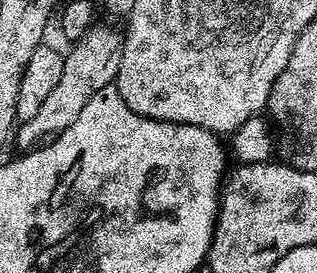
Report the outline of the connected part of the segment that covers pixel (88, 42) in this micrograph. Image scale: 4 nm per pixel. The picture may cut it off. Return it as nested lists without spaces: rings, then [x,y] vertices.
[[[96,24],[81,36],[66,51],[63,67],[61,68],[61,81],[53,87],[53,92],[41,103],[41,112],[36,112],[33,120],[22,123],[17,130],[17,142],[23,148],[31,148],[44,140],[60,134],[77,116],[81,116],[81,108],[101,92],[101,88],[112,85],[115,77],[119,75],[119,65],[123,55],[123,34],[115,31],[111,26]]]

